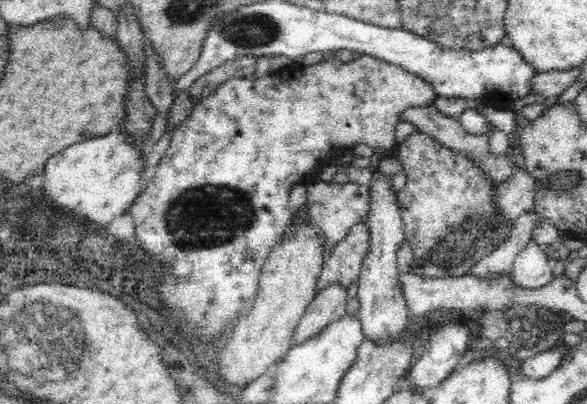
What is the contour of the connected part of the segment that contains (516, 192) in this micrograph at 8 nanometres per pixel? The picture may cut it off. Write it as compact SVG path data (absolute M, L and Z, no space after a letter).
M513 151L518 164L514 174L501 185L494 188L493 206L498 209L502 221L515 222L519 217L534 212L535 178L523 167L524 155Z

